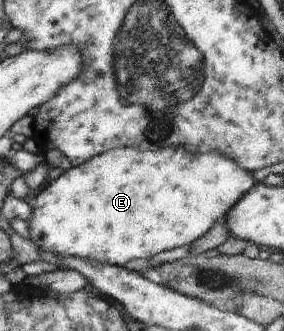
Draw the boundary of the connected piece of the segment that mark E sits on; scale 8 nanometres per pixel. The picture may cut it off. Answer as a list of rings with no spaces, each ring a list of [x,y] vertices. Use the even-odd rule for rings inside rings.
[[[123,147],[113,149],[110,152],[100,154],[100,157],[92,157],[82,165],[73,166],[62,173],[56,180],[52,180],[48,187],[44,187],[43,191],[34,199],[34,207],[32,207],[32,219],[28,221],[28,230],[30,239],[45,252],[51,252],[53,255],[64,255],[64,257],[80,257],[80,259],[88,259],[88,261],[98,261],[98,263],[112,263],[116,267],[124,267],[128,261],[132,259],[147,259],[154,257],[162,251],[170,251],[174,247],[182,247],[192,244],[196,239],[202,237],[212,225],[226,213],[232,209],[232,205],[236,205],[240,201],[240,197],[246,195],[257,182],[254,181],[254,175],[251,171],[244,171],[240,165],[236,165],[236,161],[232,161],[230,157],[224,157],[218,151],[210,151],[210,153],[192,153],[184,147],[163,147],[162,149],[153,149],[152,151],[140,151],[133,147]]]

